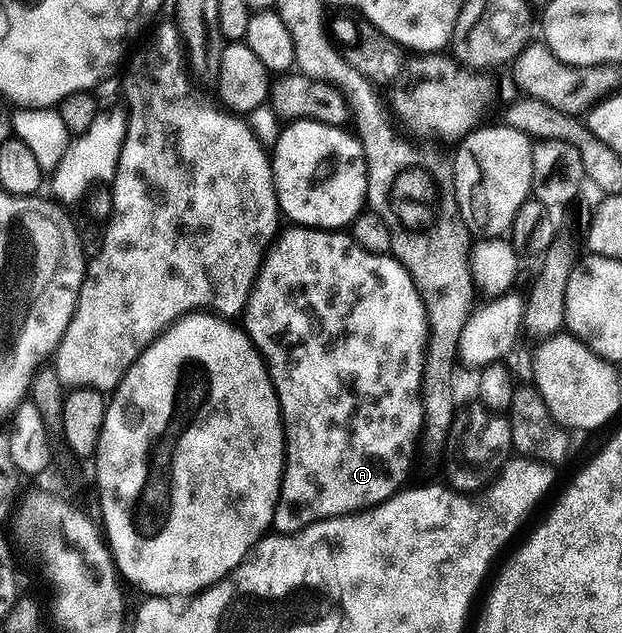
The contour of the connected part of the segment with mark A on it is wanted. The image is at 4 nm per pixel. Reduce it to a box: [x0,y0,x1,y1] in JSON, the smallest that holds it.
[241,224,429,534]

